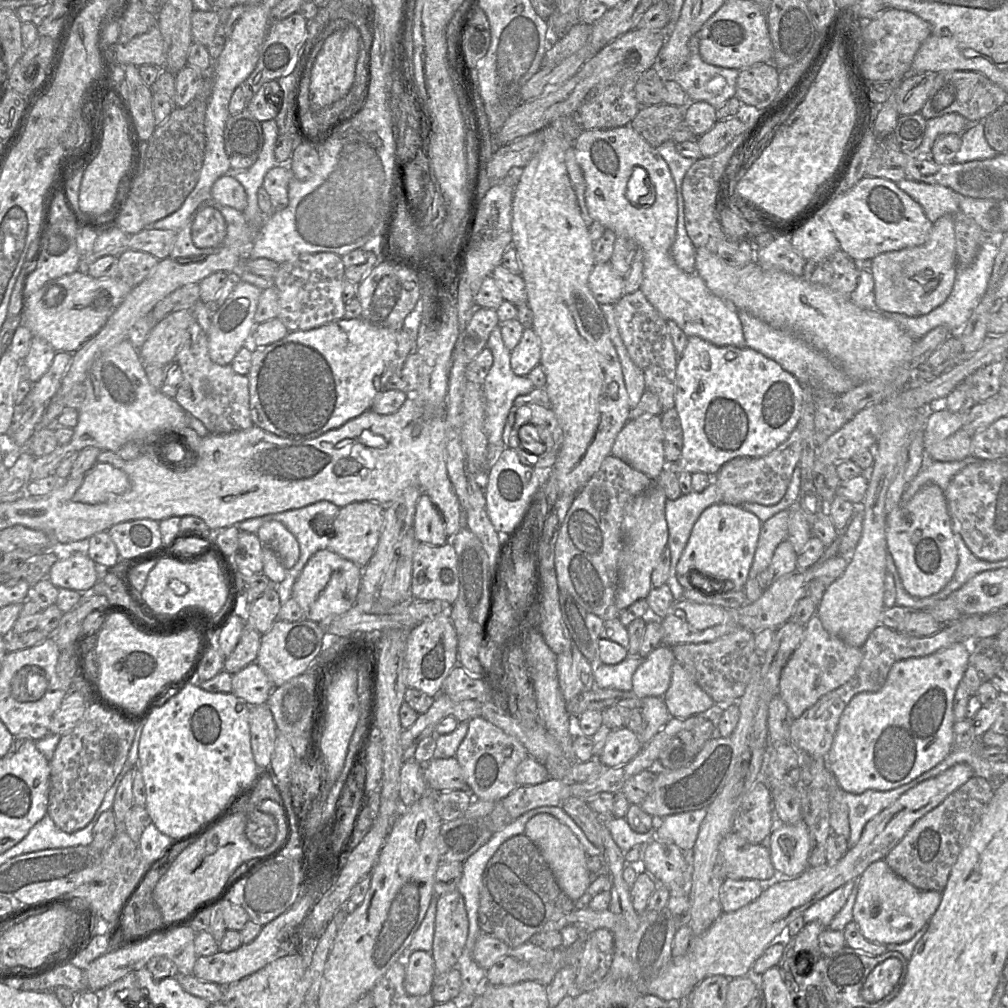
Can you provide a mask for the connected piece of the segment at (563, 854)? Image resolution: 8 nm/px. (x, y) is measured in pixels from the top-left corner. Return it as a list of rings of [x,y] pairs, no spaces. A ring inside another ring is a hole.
[[[541,813],[531,818],[525,826],[524,835],[539,849],[549,865],[562,891],[572,900],[580,898],[590,885],[591,872],[587,867],[588,855],[571,829],[550,814]]]

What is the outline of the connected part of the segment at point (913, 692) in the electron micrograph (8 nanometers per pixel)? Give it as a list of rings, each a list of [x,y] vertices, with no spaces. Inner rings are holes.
[[[959,642],[931,655],[918,658],[908,658],[897,661],[891,667],[887,680],[877,692],[861,692],[856,694],[845,707],[838,722],[832,746],[826,756],[827,769],[835,776],[840,788],[845,792],[860,794],[866,790],[888,791],[909,783],[924,772],[940,763],[954,748],[953,701],[956,689],[967,669],[970,657],[969,642]]]

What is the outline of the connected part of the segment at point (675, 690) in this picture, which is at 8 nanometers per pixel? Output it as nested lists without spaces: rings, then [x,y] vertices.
[[[678,661],[672,666],[670,686],[663,700],[670,717],[677,718],[688,718],[702,713],[715,703]]]

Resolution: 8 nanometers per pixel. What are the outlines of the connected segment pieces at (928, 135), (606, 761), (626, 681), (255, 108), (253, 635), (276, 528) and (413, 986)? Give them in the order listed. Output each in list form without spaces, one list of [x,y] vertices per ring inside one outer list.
[[[945,114],[941,117],[928,119],[921,145],[913,152],[907,153],[911,157],[928,157],[933,143],[943,134],[960,135],[965,131],[965,118],[958,114]]]
[[[626,727],[611,729],[600,755],[593,758],[598,759],[607,768],[618,767],[629,762],[637,754],[639,754],[642,749],[643,745],[640,742],[638,735],[632,730]]]
[[[627,656],[618,664],[598,664],[594,668],[594,682],[598,688],[613,688],[617,690],[631,690],[632,677],[636,669],[643,662],[640,656]]]
[[[278,81],[266,82],[247,103],[246,109],[259,121],[273,120],[279,113],[283,91]]]
[[[245,616],[245,625],[243,627],[239,641],[233,652],[228,657],[225,657],[223,670],[227,671],[230,674],[236,674],[248,664],[255,662],[260,647],[261,636],[262,635],[258,632],[258,630],[255,629],[251,623],[246,621]]]
[[[276,520],[264,522],[256,535],[263,547],[270,548],[277,555],[286,570],[296,564],[300,555],[298,541],[281,522]]]
[[[422,950],[412,952],[405,967],[405,991],[413,996],[428,994],[434,979],[435,967],[431,954]]]

